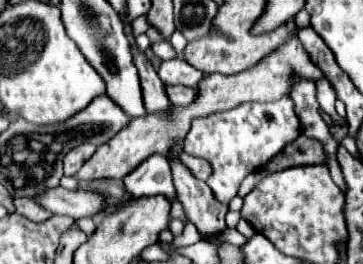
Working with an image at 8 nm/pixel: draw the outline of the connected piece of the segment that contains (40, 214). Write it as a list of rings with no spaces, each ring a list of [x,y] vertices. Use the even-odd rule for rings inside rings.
[[[21,199],[21,213],[23,217],[27,217],[29,221],[35,221],[35,223],[41,223],[53,215],[49,215],[49,211],[43,211],[43,207],[39,207],[35,203],[35,199]]]

